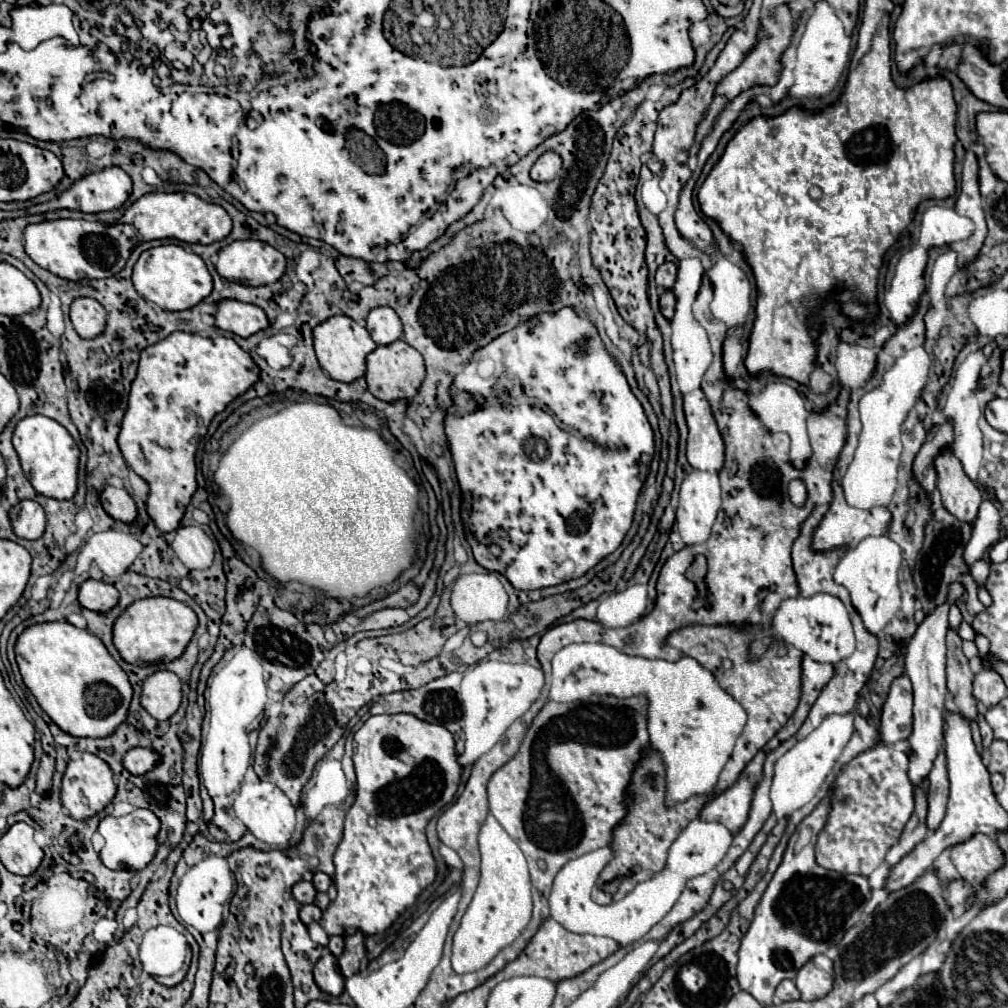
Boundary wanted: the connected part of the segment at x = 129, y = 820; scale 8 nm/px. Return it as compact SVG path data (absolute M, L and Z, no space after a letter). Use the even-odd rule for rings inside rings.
M135 809L129 815L113 817L107 815L99 823L99 833L105 837L105 847L101 849L101 861L109 869L129 869L139 871L149 865L149 861L157 853L157 833L161 829L159 817L149 809Z

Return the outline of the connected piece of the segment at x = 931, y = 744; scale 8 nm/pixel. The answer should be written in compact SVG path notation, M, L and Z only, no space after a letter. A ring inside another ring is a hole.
M961 583L949 585L949 595L943 605L937 605L935 611L927 613L923 623L919 623L915 635L911 637L907 645L907 657L905 657L905 673L909 675L913 683L913 733L909 735L911 753L909 753L909 781L913 787L919 787L923 779L929 775L933 761L937 753L943 749L943 711L945 711L945 697L947 697L947 685L945 685L945 635L949 629L947 613L949 607L965 593L965 587Z

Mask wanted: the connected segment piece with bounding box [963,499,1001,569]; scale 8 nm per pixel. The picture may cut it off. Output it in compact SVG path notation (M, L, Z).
M985 499L973 523L971 539L963 549L963 561L967 569L971 569L975 561L983 559L985 553L999 541L999 537L1001 537L1001 513L993 501Z

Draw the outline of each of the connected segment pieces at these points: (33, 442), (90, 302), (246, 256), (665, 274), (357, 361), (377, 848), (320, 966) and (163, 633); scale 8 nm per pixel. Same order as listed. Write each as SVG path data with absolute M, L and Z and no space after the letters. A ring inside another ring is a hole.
M31 415L17 423L13 435L13 447L21 459L21 467L39 495L63 501L73 499L77 493L77 471L79 471L79 447L71 439L69 431L43 415Z
M75 299L69 317L81 339L95 339L105 331L107 313L95 299Z
M233 241L217 255L217 273L229 281L259 287L279 281L285 273L285 257L263 241Z
M663 263L663 267L659 267L655 273L655 283L657 283L657 287L671 289L675 283L675 277L677 277L675 263Z
M345 315L331 317L325 323L321 323L319 327L315 327L313 339L315 339L315 353L317 353L321 369L331 379L341 381L341 383L351 383L351 381L363 377L365 375L365 359L371 351L377 349L369 331L363 325L359 325L357 321L353 321Z
M395 713L395 715L375 715L369 717L363 727L355 733L355 749L353 749L353 765L357 773L357 795L355 803L347 811L345 817L345 833L343 841L335 851L335 887L337 899L329 905L329 909L321 917L321 925L327 935L349 935L363 933L375 935L387 931L393 921L411 907L421 891L435 881L437 863L431 853L431 847L425 837L425 827L435 817L435 813L443 811L455 797L457 787L461 783L463 767L457 761L453 735L443 725L433 725L417 719L411 713ZM375 817L377 825L369 827L367 819Z
M327 953L323 955L317 963L315 963L315 969L313 969L313 979L317 983L317 987L329 995L341 995L343 993L343 975L339 973L339 967L337 967L337 959Z
M149 597L129 605L125 613L115 621L113 643L121 653L121 657L131 665L167 663L183 655L195 629L197 629L197 615L191 607L169 597Z

